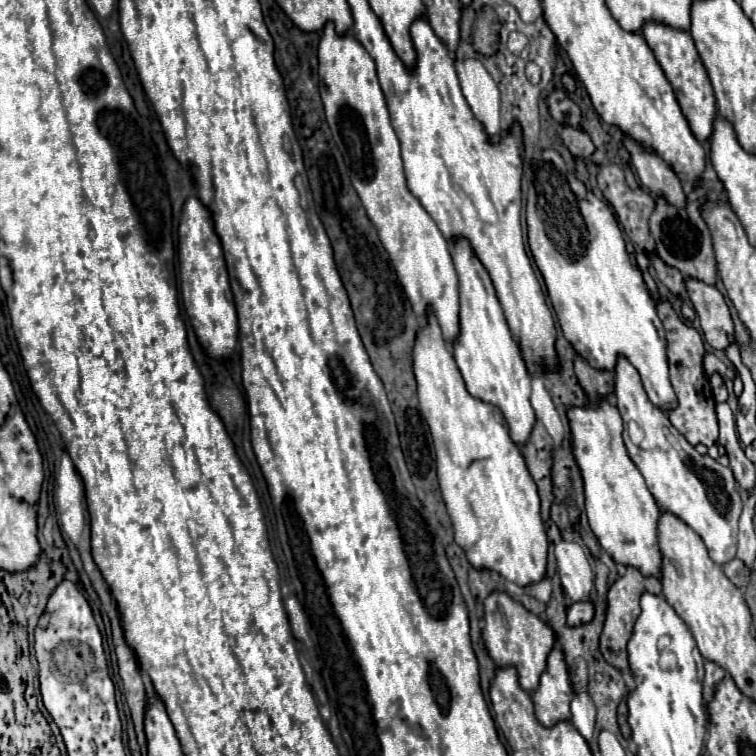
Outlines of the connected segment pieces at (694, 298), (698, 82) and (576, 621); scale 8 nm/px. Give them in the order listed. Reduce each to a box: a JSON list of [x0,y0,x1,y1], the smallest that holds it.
[[685,277,735,349],[643,21,717,141],[567,603,593,627]]

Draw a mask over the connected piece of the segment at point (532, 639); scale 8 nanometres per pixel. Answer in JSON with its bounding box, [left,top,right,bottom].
[483,591,555,691]

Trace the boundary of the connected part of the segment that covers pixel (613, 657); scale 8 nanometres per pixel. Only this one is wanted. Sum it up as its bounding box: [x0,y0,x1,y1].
[601,567,661,669]

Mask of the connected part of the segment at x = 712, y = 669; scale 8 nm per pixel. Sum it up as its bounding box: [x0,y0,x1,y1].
[703,661,725,703]

